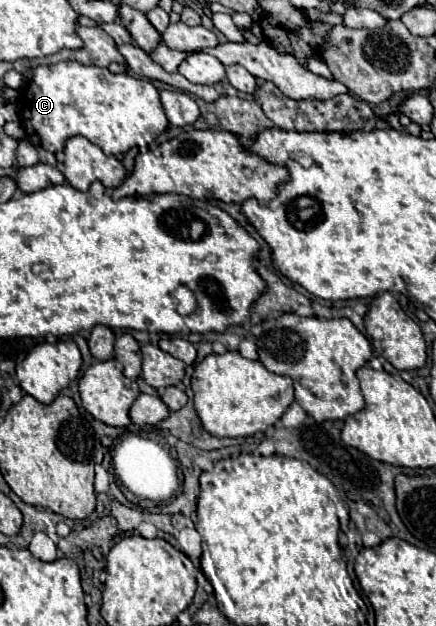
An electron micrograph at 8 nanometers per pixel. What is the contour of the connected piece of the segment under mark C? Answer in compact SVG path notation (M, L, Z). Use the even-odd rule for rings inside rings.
M65 60L53 66L37 66L33 70L33 78L21 92L21 104L23 108L19 114L27 140L33 146L41 146L53 154L63 150L67 138L85 136L89 142L97 144L107 156L115 156L136 146L147 146L169 126L159 100L159 90L147 78L135 78L131 74L113 74L109 72L109 68L83 66L73 60Z

